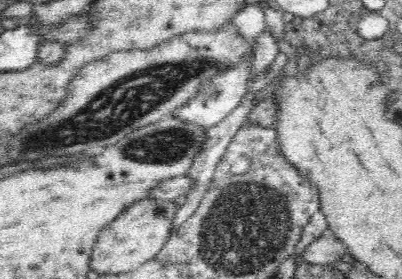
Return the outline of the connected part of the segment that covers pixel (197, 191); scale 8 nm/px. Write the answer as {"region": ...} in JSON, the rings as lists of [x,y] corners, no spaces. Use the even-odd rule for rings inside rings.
{"region":[[[246,91],[245,95],[242,97],[241,104],[239,104],[229,116],[226,116],[219,124],[209,127],[206,130],[206,139],[204,140],[202,147],[198,150],[198,153],[195,155],[195,160],[193,160],[193,164],[191,164],[191,170],[189,170],[189,174],[187,174],[187,178],[191,179],[191,184],[193,184],[193,186],[191,186],[191,190],[187,192],[187,196],[180,201],[180,206],[177,210],[175,219],[173,219],[172,234],[175,234],[175,232],[181,228],[181,224],[185,224],[187,219],[193,216],[200,206],[203,196],[205,196],[213,181],[216,166],[223,159],[230,140],[233,140],[237,131],[245,126],[249,111],[252,111],[252,108],[255,106],[255,99],[253,98],[255,98],[257,92],[258,91],[251,93],[250,91]]]}

